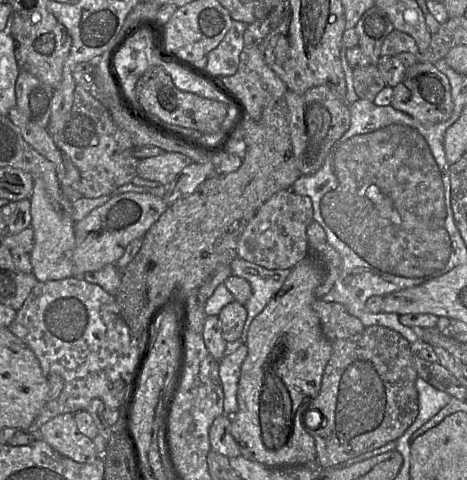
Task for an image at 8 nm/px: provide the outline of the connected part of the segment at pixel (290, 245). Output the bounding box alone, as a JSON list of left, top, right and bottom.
[238,189,313,269]

